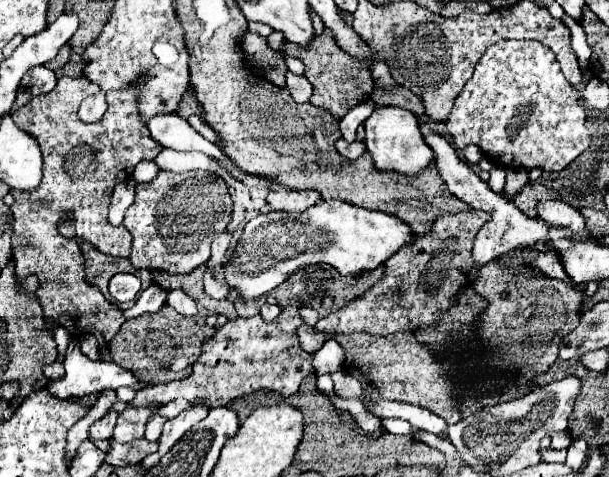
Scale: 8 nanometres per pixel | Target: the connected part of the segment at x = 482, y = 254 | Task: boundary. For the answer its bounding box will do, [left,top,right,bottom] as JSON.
[419,117,549,265]

